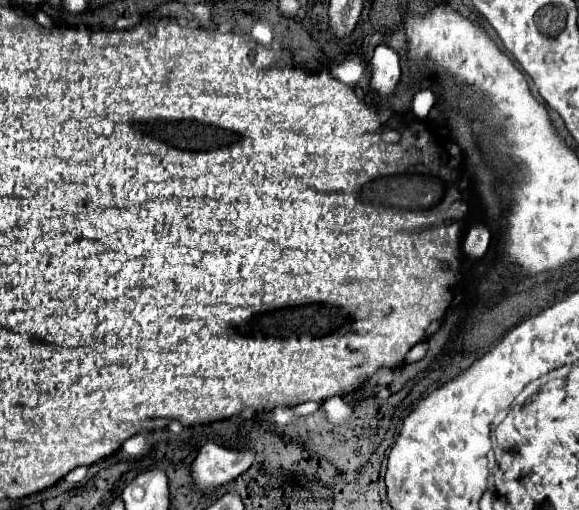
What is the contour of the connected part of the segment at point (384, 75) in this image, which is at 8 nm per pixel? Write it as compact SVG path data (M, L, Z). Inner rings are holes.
M379 44L373 52L373 58L371 58L371 82L369 82L369 86L381 98L387 98L393 94L393 90L399 82L399 76L401 76L399 54L393 48Z

